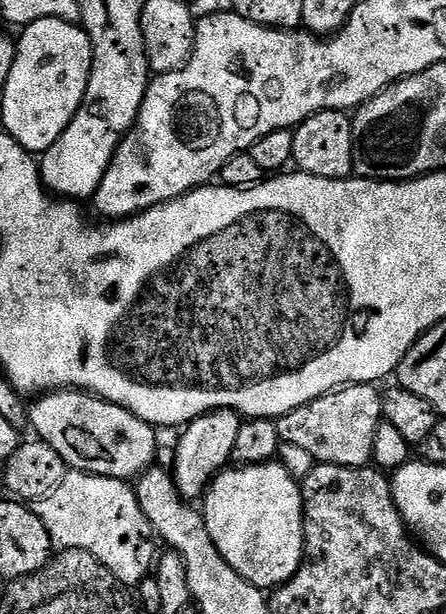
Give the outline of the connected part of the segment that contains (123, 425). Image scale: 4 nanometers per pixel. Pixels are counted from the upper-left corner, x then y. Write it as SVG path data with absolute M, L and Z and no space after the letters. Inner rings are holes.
M55 390L35 400L30 408L30 428L38 431L37 439L52 446L73 471L134 482L155 467L159 433L136 414L81 390Z

